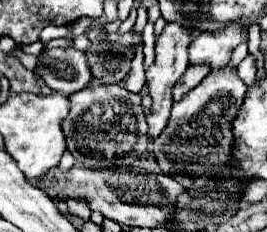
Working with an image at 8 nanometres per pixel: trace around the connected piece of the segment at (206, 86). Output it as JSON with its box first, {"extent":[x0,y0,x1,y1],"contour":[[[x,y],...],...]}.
{"extent":[152,64,248,174],"contour":[[[226,64],[224,68],[210,72],[194,90],[176,102],[164,134],[152,142],[160,170],[164,174],[168,174],[168,170],[192,174],[228,168],[232,158],[232,120],[242,106],[246,90],[248,86],[238,78],[236,66]]]}

